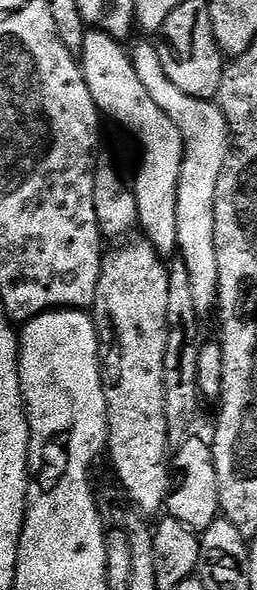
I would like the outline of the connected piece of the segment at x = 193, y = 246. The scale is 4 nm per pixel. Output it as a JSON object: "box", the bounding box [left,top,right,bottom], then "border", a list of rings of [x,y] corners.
{"box":[130,41,233,314],"border":[[[139,41],[130,50],[131,65],[141,79],[141,87],[153,99],[153,103],[177,127],[183,140],[183,162],[177,187],[177,250],[189,273],[192,307],[196,314],[207,313],[216,308],[219,299],[219,276],[217,275],[217,251],[215,250],[215,200],[217,183],[221,179],[233,152],[227,120],[214,100],[202,101],[200,97],[185,95],[165,75],[161,59],[152,42]]]}

